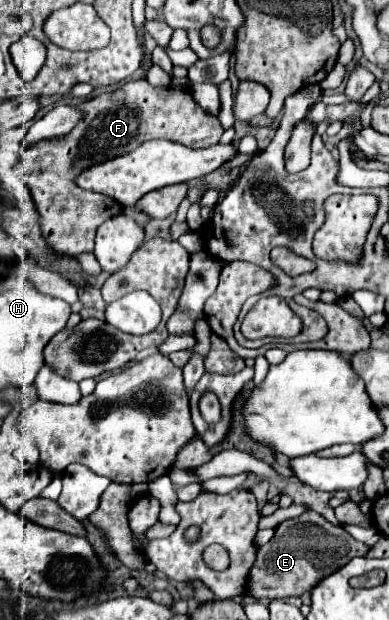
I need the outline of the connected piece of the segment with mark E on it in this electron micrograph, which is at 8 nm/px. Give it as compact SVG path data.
M303 512L297 518L277 526L275 536L257 552L255 566L249 574L249 596L253 598L285 598L309 592L323 576L339 570L355 556L365 556L367 544L357 542L341 526L333 526L317 512Z

